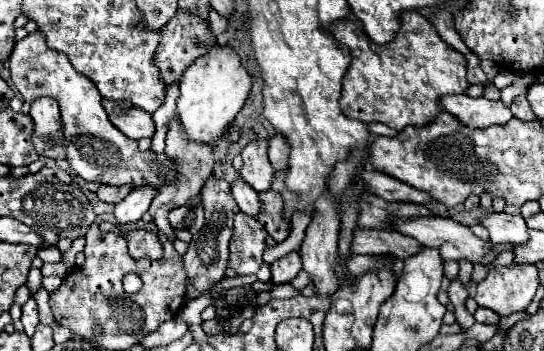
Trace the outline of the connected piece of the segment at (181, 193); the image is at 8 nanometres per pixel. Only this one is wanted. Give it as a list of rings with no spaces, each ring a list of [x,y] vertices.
[[[177,118],[171,120],[169,124],[169,132],[167,132],[167,148],[165,152],[169,154],[169,158],[173,160],[181,160],[181,164],[189,164],[189,168],[185,168],[185,172],[181,172],[181,178],[177,178],[173,184],[161,188],[161,192],[157,192],[157,196],[153,198],[151,202],[151,208],[149,208],[149,214],[153,216],[153,222],[155,226],[159,228],[159,232],[163,232],[171,242],[175,242],[175,228],[169,224],[167,220],[167,214],[173,210],[173,208],[179,208],[183,206],[187,200],[191,200],[193,196],[199,194],[201,186],[205,184],[205,180],[211,176],[211,170],[213,170],[213,152],[211,152],[211,146],[207,144],[189,144],[189,140],[185,140],[185,136],[181,136],[181,128],[177,124]]]

